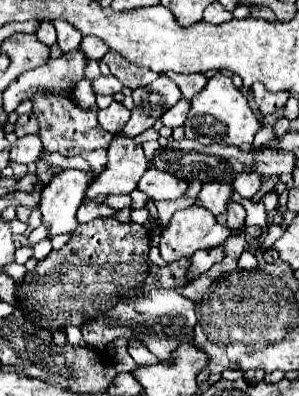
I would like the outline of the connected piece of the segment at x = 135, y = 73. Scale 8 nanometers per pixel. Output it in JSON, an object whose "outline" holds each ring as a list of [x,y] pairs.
{"outline":[[[109,51],[103,61],[109,65],[111,73],[123,83],[123,87],[129,87],[129,89],[137,89],[141,85],[147,85],[149,81],[155,81],[159,77],[159,73],[147,69],[147,67],[141,67],[141,65],[135,65],[135,63],[129,63],[125,57],[121,57],[117,51]]]}

